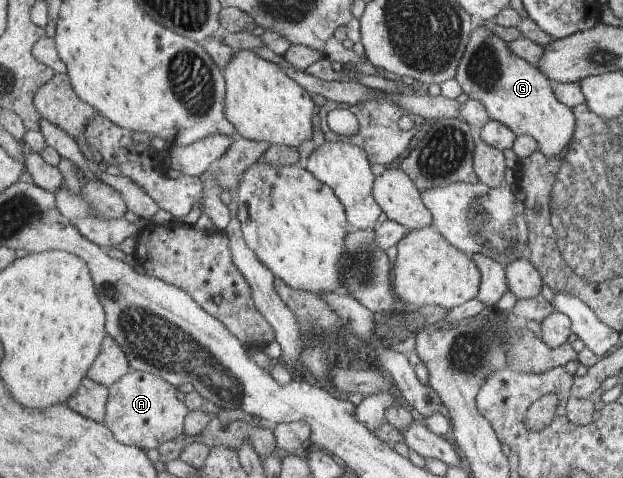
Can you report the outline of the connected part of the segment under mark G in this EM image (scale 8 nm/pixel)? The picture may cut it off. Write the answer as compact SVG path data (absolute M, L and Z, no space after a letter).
M475 24L456 80L469 98L482 101L492 120L513 129L518 137L531 135L549 158L559 156L574 140L577 117L555 94L555 83L538 66L511 50L511 45L488 26Z

